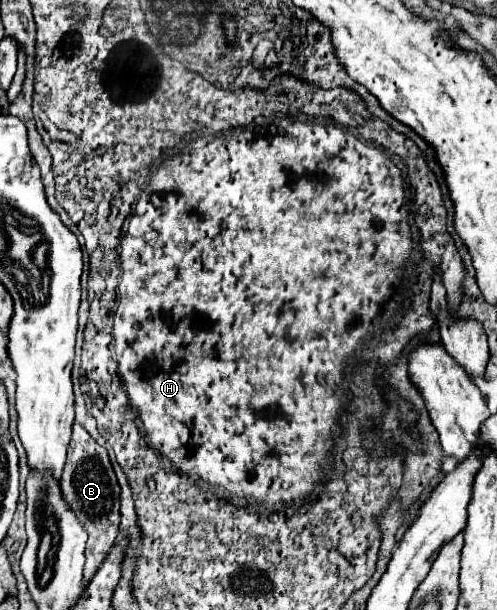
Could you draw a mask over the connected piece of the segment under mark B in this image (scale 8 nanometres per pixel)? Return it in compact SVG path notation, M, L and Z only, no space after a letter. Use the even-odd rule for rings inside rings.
M74 423L72 429L72 441L70 441L70 453L66 459L66 469L60 481L62 499L72 509L76 519L84 525L88 531L88 543L86 543L86 565L84 565L84 581L82 587L92 581L92 577L98 573L100 565L108 557L110 549L116 543L118 529L120 529L120 485L116 481L108 451L100 447L90 433L80 425Z

